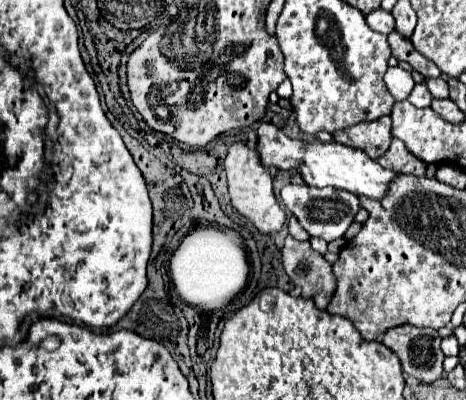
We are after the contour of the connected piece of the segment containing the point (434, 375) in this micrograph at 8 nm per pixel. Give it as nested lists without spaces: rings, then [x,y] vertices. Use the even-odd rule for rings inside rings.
[[[394,326],[382,338],[382,342],[400,358],[402,370],[420,382],[434,382],[442,378],[444,354],[440,350],[440,336],[432,328],[418,326]]]

